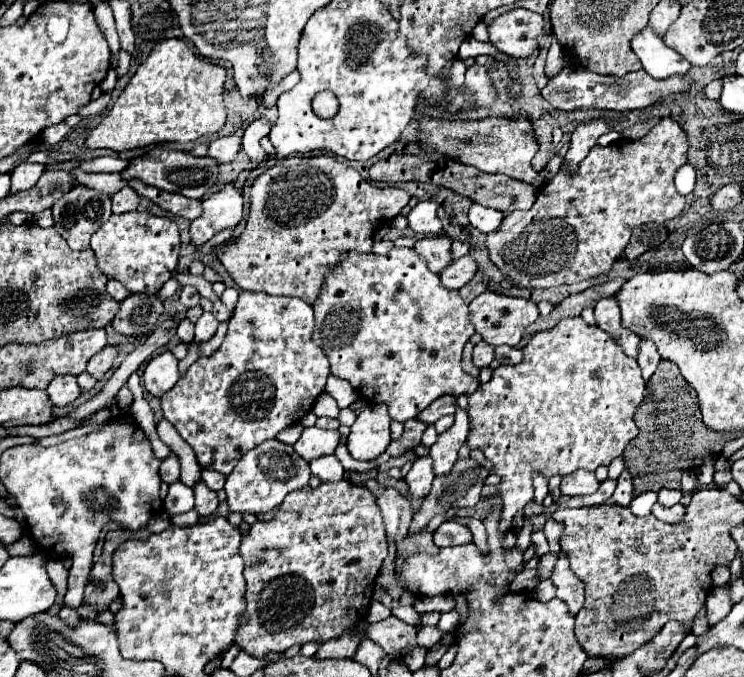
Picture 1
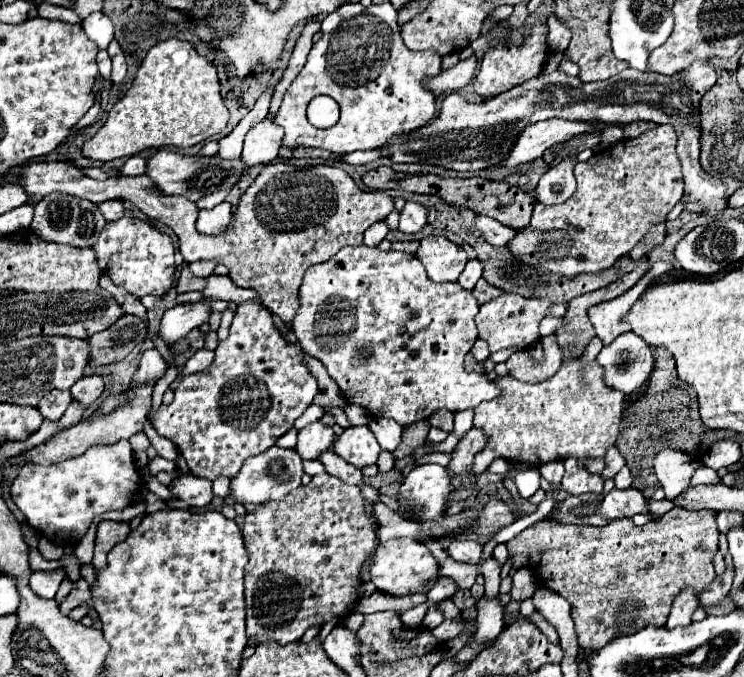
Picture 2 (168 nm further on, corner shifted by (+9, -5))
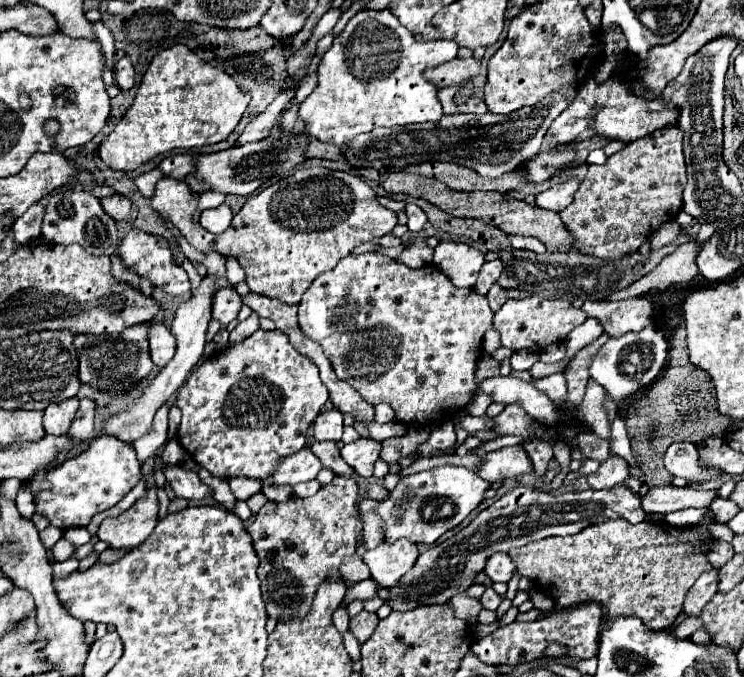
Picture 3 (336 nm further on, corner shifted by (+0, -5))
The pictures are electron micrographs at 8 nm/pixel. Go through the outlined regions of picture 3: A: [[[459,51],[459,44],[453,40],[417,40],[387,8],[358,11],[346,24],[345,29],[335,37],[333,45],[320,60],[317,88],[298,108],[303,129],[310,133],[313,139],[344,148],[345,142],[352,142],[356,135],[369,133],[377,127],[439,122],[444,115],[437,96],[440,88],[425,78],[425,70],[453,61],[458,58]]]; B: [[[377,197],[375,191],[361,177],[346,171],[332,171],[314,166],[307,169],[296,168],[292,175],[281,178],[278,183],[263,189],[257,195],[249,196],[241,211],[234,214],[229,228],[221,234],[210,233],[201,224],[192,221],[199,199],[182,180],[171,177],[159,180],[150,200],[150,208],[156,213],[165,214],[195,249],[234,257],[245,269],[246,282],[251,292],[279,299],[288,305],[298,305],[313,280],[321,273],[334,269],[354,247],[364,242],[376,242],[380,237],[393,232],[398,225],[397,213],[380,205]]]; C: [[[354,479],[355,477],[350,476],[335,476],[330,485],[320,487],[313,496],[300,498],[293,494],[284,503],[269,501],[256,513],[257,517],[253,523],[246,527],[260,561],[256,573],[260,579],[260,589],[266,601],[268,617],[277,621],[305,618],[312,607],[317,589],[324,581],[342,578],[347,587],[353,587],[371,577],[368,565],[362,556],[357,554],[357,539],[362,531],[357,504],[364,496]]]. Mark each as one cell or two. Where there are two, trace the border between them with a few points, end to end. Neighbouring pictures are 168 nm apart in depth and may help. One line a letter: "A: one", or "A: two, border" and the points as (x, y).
A: one
B: one
C: two, border (356, 554), (348, 557), (339, 566), (341, 577)

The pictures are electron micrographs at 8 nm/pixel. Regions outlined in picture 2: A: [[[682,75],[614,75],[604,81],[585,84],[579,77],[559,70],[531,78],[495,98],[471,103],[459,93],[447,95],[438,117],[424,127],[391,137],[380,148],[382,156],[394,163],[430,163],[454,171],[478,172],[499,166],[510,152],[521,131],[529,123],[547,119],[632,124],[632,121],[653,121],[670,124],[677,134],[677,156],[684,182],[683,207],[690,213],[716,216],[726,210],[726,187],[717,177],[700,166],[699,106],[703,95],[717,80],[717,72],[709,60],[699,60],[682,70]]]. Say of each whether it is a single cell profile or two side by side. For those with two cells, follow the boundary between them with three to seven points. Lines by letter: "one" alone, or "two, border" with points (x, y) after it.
A: one

